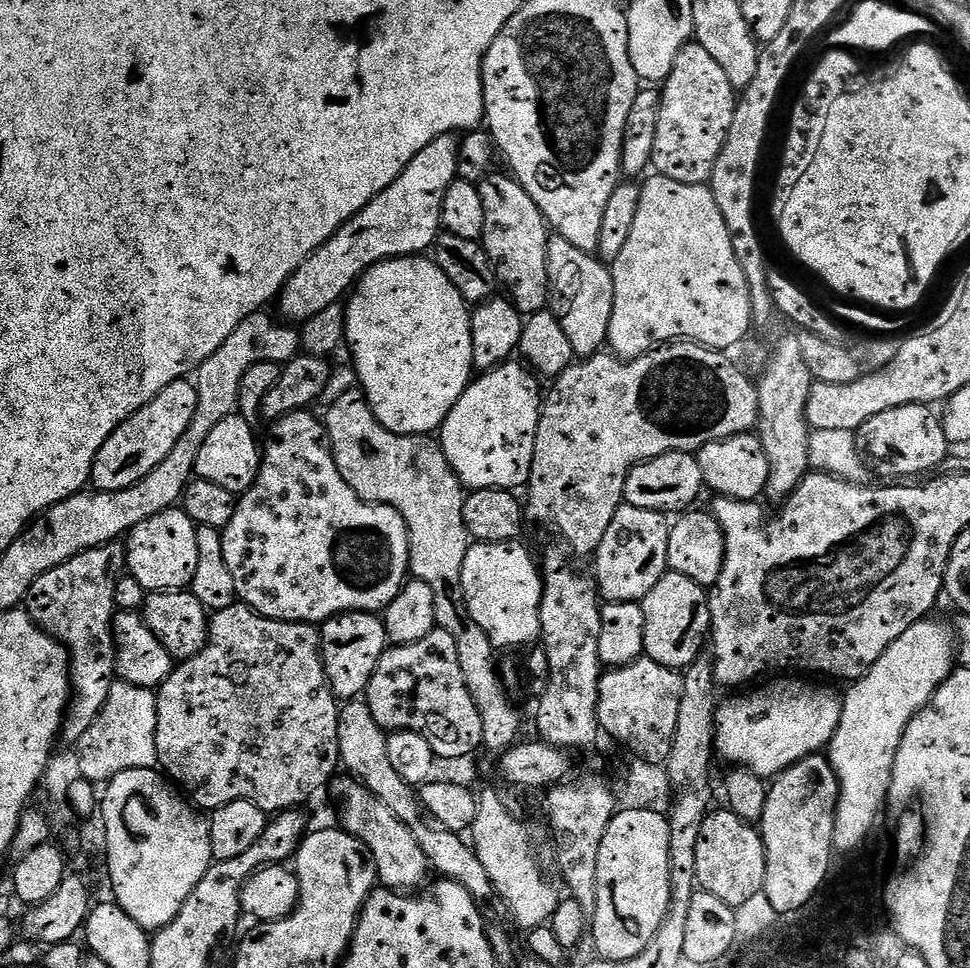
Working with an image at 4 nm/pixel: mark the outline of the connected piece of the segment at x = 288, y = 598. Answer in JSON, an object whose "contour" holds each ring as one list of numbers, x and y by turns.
{"contour":[[311,411,291,412,275,421,268,432,268,441,263,441,260,469,256,475,256,483,251,484,248,491,243,493,236,501,234,518,222,530,222,554,225,556,226,566,229,567,231,577,234,578,236,595,248,607,254,609,259,616,271,620,292,620,295,624,323,625,325,620,341,616,344,612,375,612,383,613,385,608,398,598,406,581,410,576,408,559,410,558,410,542,408,541,408,527,398,514,388,504,367,504,342,478,338,466,334,462,332,445,328,443,328,433,324,427,323,419,318,415,311,416]]}

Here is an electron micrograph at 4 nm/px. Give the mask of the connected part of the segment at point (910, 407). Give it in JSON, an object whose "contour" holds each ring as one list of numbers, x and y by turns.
{"contour":[[907,404,894,410,885,410,882,414,874,414,874,418,867,420,856,433,856,446,867,467,871,471,873,468,880,476,924,478,935,473,935,468,947,458,950,445,941,417,932,412,935,411,926,404]]}

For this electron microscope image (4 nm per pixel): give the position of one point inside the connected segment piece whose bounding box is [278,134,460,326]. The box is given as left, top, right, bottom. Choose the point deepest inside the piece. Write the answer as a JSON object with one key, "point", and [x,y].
{"point":[404,220]}

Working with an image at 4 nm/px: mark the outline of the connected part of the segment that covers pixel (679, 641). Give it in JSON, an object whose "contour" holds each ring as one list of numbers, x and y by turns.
{"contour":[[671,570,646,594,640,604,646,618,644,627,644,656,667,668,683,670,695,660,701,659,703,650,710,640,712,619,708,605,708,592,705,585,694,582,686,574]]}

